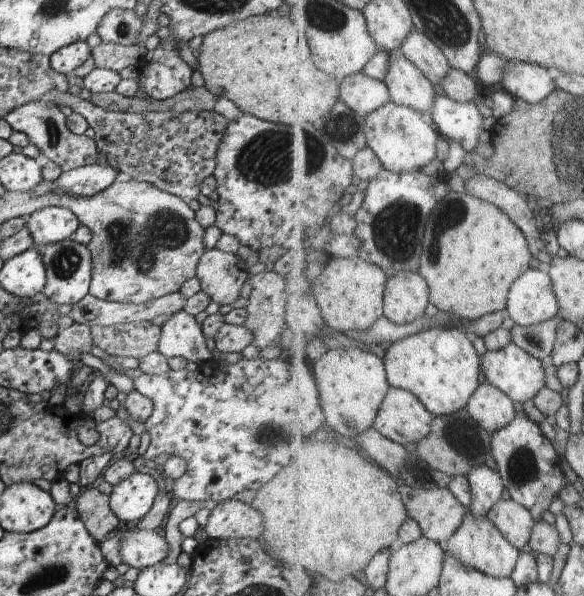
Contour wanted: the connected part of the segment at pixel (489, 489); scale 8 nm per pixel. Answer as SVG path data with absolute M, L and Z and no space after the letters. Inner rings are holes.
M486 464L473 468L468 476L475 493L475 503L471 511L478 516L489 517L491 510L501 501L503 493L507 490L504 477L499 470L491 469Z

